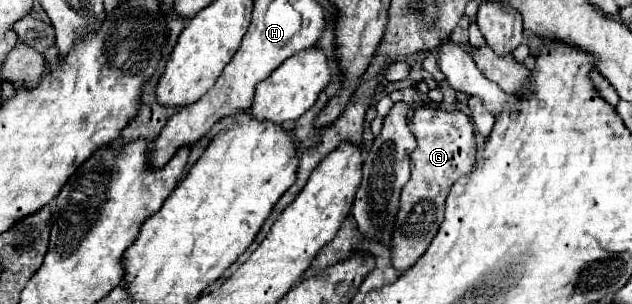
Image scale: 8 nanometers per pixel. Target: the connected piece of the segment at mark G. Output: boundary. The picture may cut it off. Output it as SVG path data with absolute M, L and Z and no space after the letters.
M421 106L413 112L409 128L417 138L417 148L411 154L411 178L401 190L399 212L395 218L391 240L391 264L399 272L415 264L415 260L425 252L425 248L437 234L439 220L443 220L445 196L455 180L473 170L477 152L473 124L459 110L445 112L439 108Z

